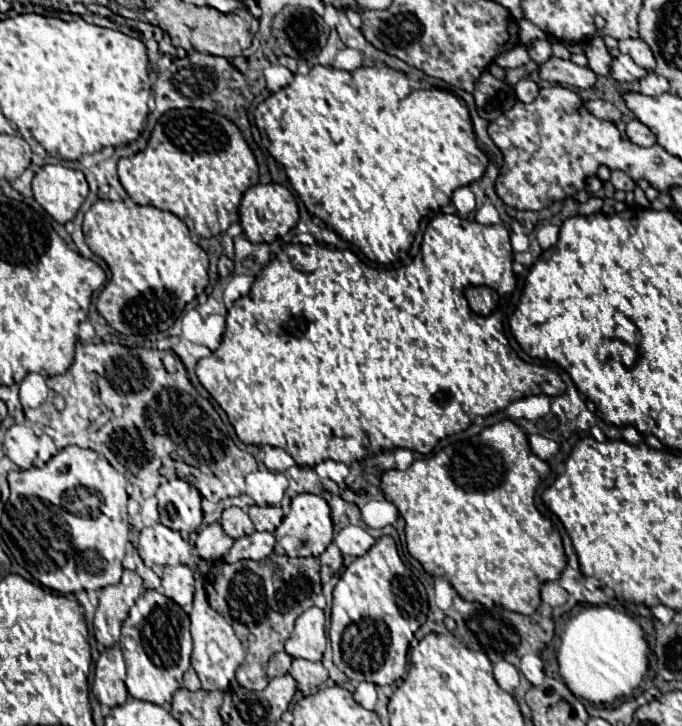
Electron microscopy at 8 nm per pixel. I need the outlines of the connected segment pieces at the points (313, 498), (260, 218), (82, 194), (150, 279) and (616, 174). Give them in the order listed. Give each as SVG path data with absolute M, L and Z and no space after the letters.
M298 494L292 498L290 512L284 516L282 524L274 532L276 536L276 554L286 556L320 556L328 544L334 540L334 526L332 526L332 512L328 502L316 494Z
M270 182L270 184L256 184L244 192L244 198L240 202L240 224L250 242L272 244L274 240L294 230L298 226L298 220L300 220L298 204L286 186Z
M42 166L32 180L36 202L58 222L74 220L82 202L88 196L88 182L80 170L64 166Z
M98 200L84 216L84 236L88 248L104 258L112 270L112 280L100 292L96 308L100 316L120 334L152 334L168 330L182 314L184 306L200 296L209 284L208 254L192 242L188 226L172 212L162 212L154 206L129 204L128 200Z
M612 170L612 174L610 174L610 182L614 184L616 190L624 190L624 192L634 190L634 186L636 186L634 180L632 180L628 174L620 172L620 170Z

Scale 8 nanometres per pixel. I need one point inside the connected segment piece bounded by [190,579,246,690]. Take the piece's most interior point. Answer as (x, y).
(218, 653)

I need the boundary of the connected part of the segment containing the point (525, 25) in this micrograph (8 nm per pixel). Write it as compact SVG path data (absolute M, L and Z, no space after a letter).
M518 20L518 26L520 26L520 42L524 46L528 46L532 40L542 40L544 38L544 32L540 28L536 28L532 22L528 20Z

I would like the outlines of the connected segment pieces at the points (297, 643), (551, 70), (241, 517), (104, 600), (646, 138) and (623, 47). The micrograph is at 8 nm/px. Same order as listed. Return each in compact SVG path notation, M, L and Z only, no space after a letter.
M316 606L308 608L298 620L292 636L286 640L286 652L292 658L318 662L326 650L326 618Z
M554 56L540 68L540 76L548 82L576 86L582 90L596 86L596 74L588 66L576 66L570 60L560 60Z
M230 506L222 512L222 518L220 518L220 526L224 528L224 532L230 536L230 538L242 538L242 536L250 536L254 534L254 524L250 520L250 516L236 508L236 506Z
M108 586L100 590L100 604L94 614L94 636L96 640L110 648L120 638L122 622L128 618L130 606L124 600L124 590L120 586Z
M640 120L626 122L626 136L628 136L630 142L634 142L638 146L652 146L652 144L656 144L656 138L652 136L652 132Z
M632 38L620 40L618 48L620 48L622 54L630 54L634 58L634 62L638 66L646 68L648 72L652 72L656 68L656 60L654 60L654 56L650 52L650 46L644 40L640 40L640 38L636 38L636 40L632 40Z

